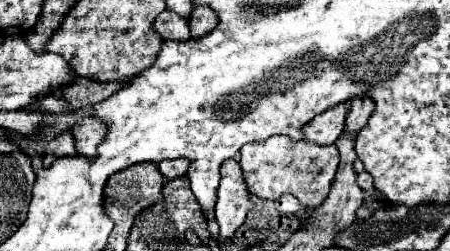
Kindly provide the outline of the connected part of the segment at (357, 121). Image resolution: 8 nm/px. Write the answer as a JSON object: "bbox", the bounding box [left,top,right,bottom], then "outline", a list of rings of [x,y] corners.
{"bbox":[345,98,373,134],"outline":[[[355,98],[349,102],[349,114],[347,114],[347,124],[345,124],[345,134],[359,134],[369,116],[373,112],[373,102],[369,98]]]}

